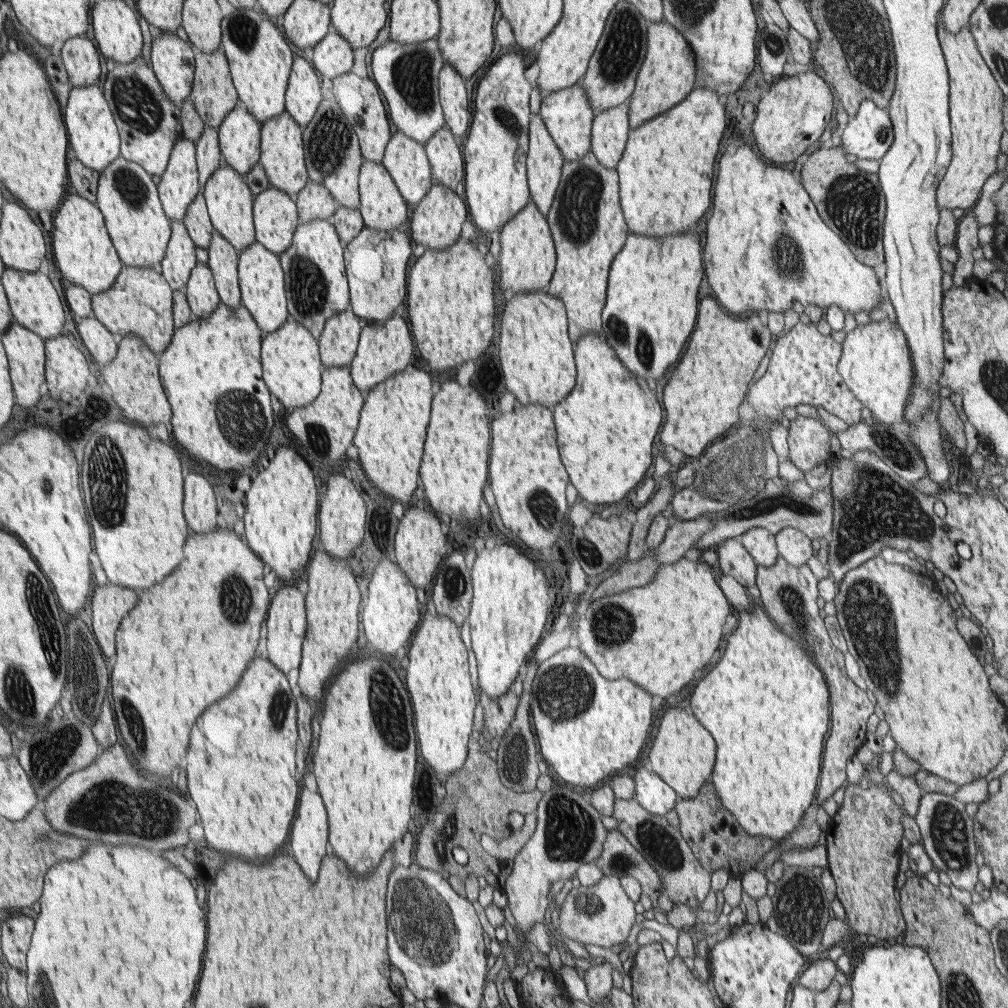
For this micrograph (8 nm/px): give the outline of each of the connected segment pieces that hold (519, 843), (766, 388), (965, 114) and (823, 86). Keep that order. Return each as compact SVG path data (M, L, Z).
M529 813L524 816L525 822L521 830L512 829L510 837L496 841L486 835L481 838L481 846L491 857L498 858L504 862L515 859L520 850L526 845L537 826L537 814Z
M802 322L797 323L795 326L792 326L789 328L789 330L784 334L778 337L778 340L776 340L776 346L773 347L772 350L772 357L770 358L770 364L768 366L768 370L766 370L766 373L756 382L752 383L752 387L750 387L750 393L748 393L748 403L756 410L756 413L762 420L764 424L764 428L760 431L755 429L755 431L758 432L769 432L769 424L770 421L783 421L782 418L782 410L784 408L790 408L790 406L798 406L798 405L811 405L814 407L822 406L822 408L825 408L829 413L835 414L838 416L838 418L841 418L844 420L848 425L854 425L854 422L860 422L860 414L862 414L862 408L864 408L864 405L862 405L862 402L858 400L858 398L854 397L854 394L848 390L848 386L845 385L845 380L841 377L841 374L838 372L838 364L840 361L840 358L842 357L842 345L838 344L834 338L831 338L830 335L822 335L818 330L817 326L814 324L802 324Z
M939 19L937 35L949 74L949 118L952 129L952 158L947 173L937 188L937 205L940 209L965 209L975 207L986 180L997 169L1001 169L997 165L997 156L1001 153L1000 140L1002 140L1002 134L1004 134L1003 106L1005 94L998 86L992 71L985 63L984 57L980 54L976 39L970 32L968 25L962 27L957 33L951 33L944 21Z
M809 71L807 75L798 75L781 79L772 84L756 106L756 116L744 124L751 128L762 158L774 164L788 167L790 162L806 152L818 141L826 126L834 120L834 90L824 78Z

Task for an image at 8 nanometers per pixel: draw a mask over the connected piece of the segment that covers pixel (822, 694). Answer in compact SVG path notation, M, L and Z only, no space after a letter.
M756 601L750 610L741 610L738 613L739 625L734 633L727 635L728 645L724 656L716 664L714 669L708 673L704 679L698 682L696 690L692 694L692 710L694 715L709 731L717 742L717 762L715 770L713 770L712 782L717 790L720 798L720 804L726 807L726 810L736 818L736 822L744 828L744 832L748 836L768 836L770 840L781 841L788 833L792 833L800 827L800 820L805 815L806 810L810 808L816 798L816 791L820 780L822 768L824 746L824 736L828 732L830 725L829 718L831 716L831 692L829 691L826 679L822 671L816 666L811 659L811 654L807 650L807 646L795 638L789 637L776 622L770 618L769 614L763 610L759 601Z

